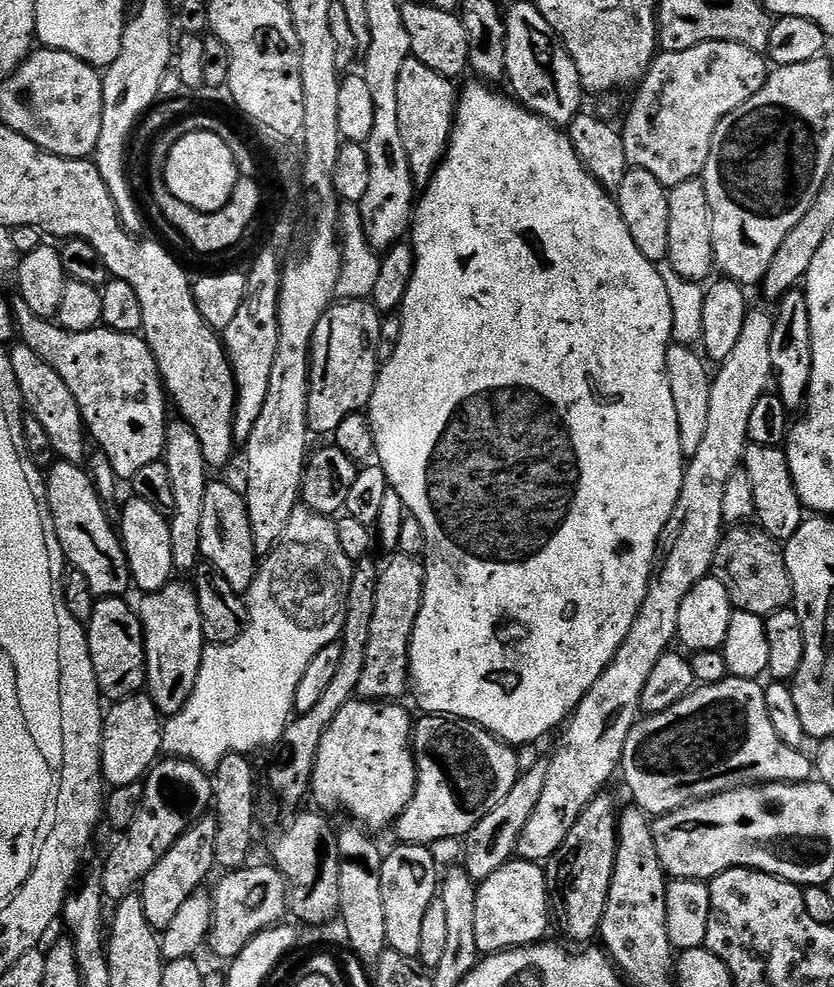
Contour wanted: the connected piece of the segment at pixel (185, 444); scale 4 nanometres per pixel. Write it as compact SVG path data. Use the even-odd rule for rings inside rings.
M179 418L173 419L168 425L168 437L162 459L164 465L170 470L170 486L174 486L174 510L170 514L172 562L177 569L192 570L201 559L202 498L206 498L210 472L205 465L202 446L194 430Z

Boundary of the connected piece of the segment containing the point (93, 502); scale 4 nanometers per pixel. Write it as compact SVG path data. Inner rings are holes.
M60 460L47 469L46 487L54 530L58 534L65 561L80 572L86 582L90 582L90 590L96 597L127 597L128 588L133 587L133 582L124 543L120 541L120 533L114 527L113 517L111 520L104 509L105 501L96 491L96 483L92 481L91 475L79 465Z

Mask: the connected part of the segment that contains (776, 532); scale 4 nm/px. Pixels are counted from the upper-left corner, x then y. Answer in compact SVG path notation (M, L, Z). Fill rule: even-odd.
M749 443L744 449L742 466L746 474L750 474L750 483L754 486L755 523L775 540L786 542L794 538L794 534L798 534L798 530L804 525L806 509L798 498L798 490L794 490L787 451L783 447Z

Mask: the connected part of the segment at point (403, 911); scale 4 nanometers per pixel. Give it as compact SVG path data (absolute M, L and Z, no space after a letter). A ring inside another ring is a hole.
M401 843L395 847L382 862L382 907L386 909L387 947L398 954L419 957L422 918L430 902L437 899L442 872L432 856L431 847Z

